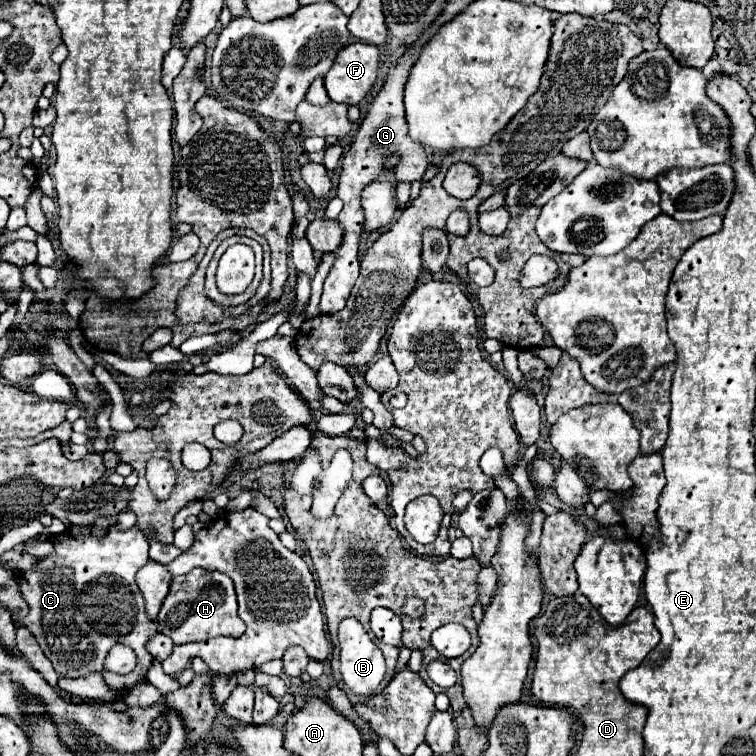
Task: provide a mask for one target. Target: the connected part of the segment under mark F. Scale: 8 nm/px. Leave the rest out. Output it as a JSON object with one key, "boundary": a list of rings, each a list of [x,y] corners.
{"boundary":[[[356,42],[338,52],[332,70],[324,76],[324,86],[332,102],[348,106],[360,104],[376,82],[380,68],[380,48]]]}

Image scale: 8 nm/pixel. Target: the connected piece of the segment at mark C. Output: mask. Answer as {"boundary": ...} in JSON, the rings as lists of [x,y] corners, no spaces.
{"boundary":[[[72,526],[52,542],[54,554],[42,558],[32,572],[18,576],[22,596],[30,606],[30,614],[20,624],[36,636],[54,670],[68,678],[102,670],[108,648],[114,644],[130,646],[138,656],[136,670],[126,676],[104,672],[108,686],[120,692],[130,690],[146,678],[154,662],[146,644],[158,634],[156,622],[148,620],[144,612],[144,596],[134,582],[136,570],[148,562],[148,538],[136,526],[128,530],[110,526],[100,536],[92,526]]]}

